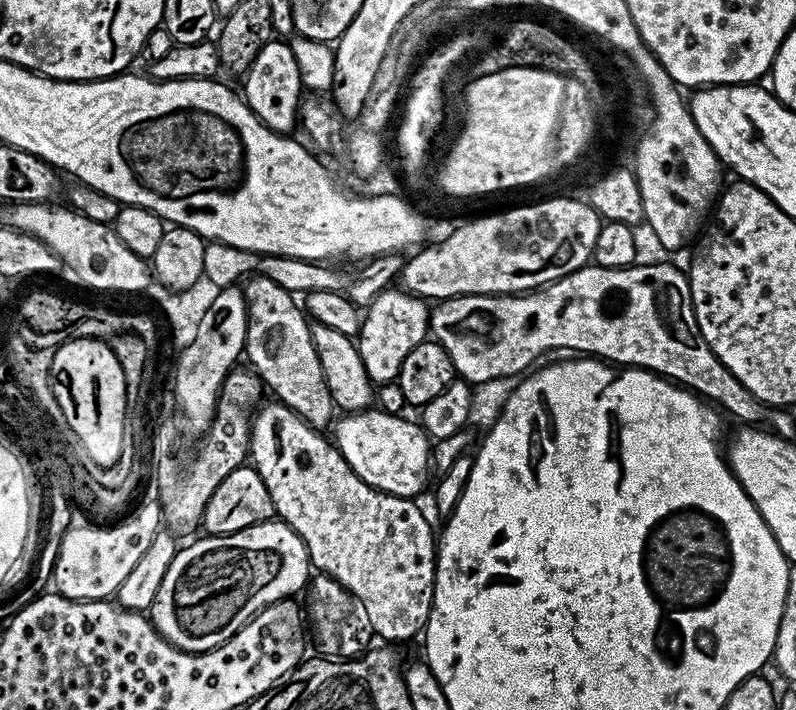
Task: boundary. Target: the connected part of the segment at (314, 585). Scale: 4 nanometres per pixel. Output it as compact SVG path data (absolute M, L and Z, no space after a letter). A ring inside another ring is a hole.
M327 574L313 575L306 585L307 592L306 616L310 621L311 637L313 634L320 647L319 655L324 658L359 657L371 645L368 643L374 640L370 618L366 618L366 606L363 602Z

